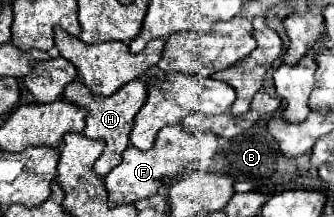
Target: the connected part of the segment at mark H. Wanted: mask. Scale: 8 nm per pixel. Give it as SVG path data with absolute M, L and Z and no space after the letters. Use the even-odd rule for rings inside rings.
M141 76L141 78L133 80L133 82L127 82L121 90L117 90L109 98L107 96L95 96L95 94L91 94L91 90L81 80L75 80L75 82L71 82L71 84L65 86L63 96L65 96L65 100L69 100L69 102L73 102L73 104L83 106L83 108L89 110L89 114L87 114L87 126L85 126L83 134L87 138L105 140L105 150L99 156L99 160L95 162L93 170L99 176L109 174L117 164L121 164L121 154L129 146L129 134L131 134L131 128L133 128L135 114L141 110L141 106L147 100L147 78Z

